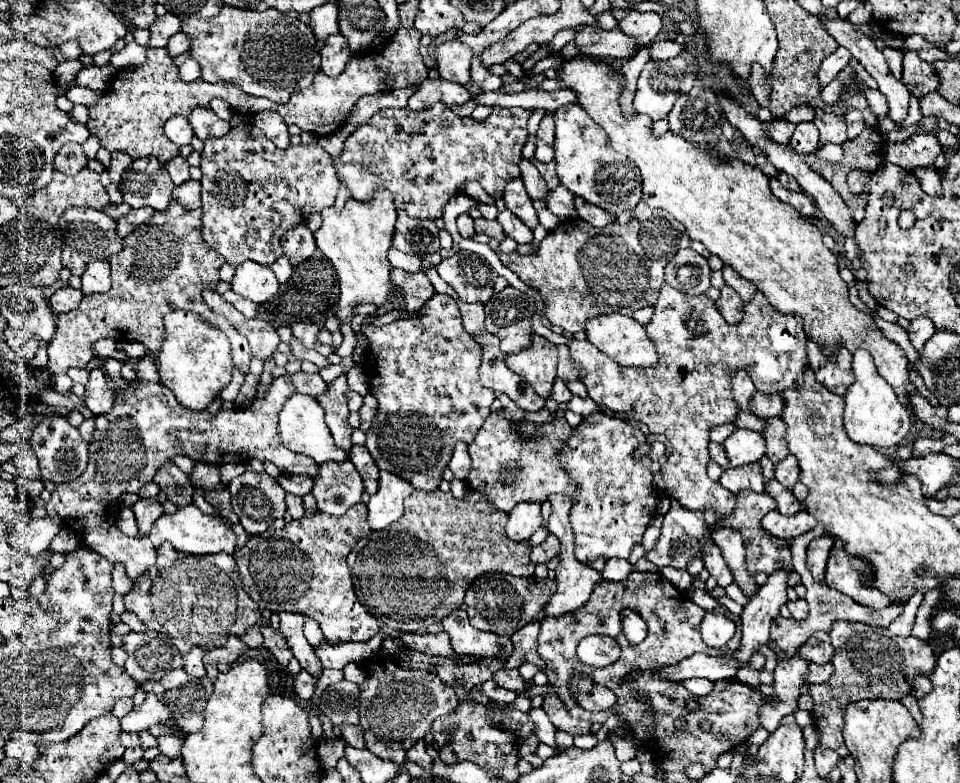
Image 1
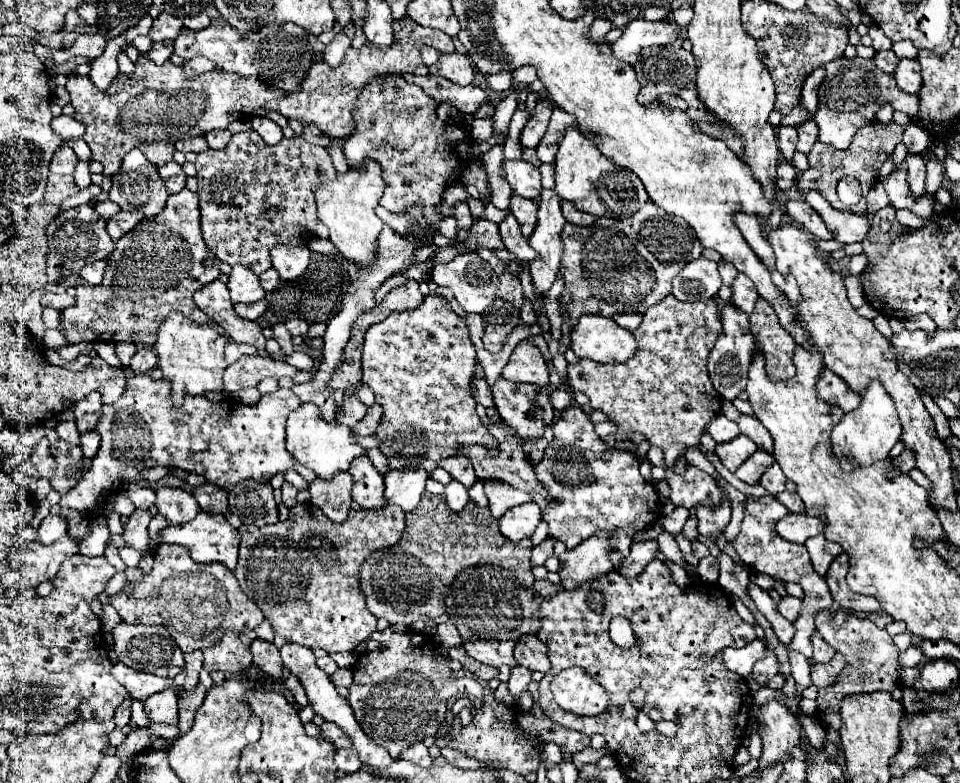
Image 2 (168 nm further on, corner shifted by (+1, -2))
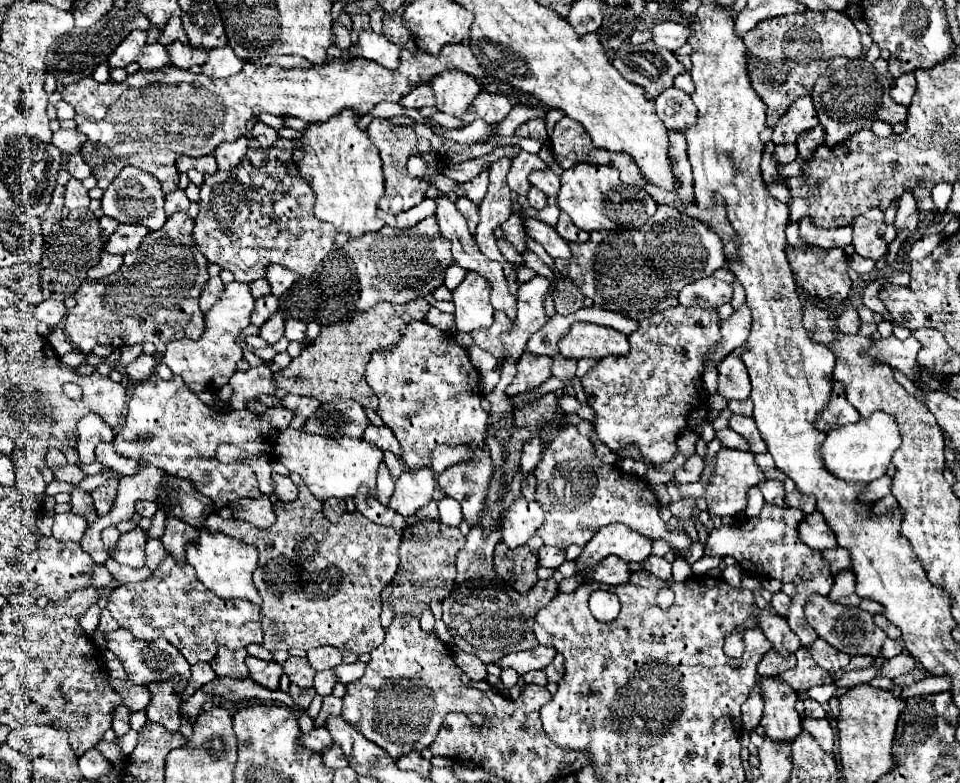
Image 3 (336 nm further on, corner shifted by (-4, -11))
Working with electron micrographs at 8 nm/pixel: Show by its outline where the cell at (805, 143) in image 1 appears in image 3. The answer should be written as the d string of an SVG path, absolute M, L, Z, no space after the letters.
M818 125L816 129L810 129L806 133L802 133L802 137L798 137L798 141L796 141L796 147L800 151L800 157L804 161L810 161L810 157L816 151L816 147L824 145L824 141L826 141L826 133L824 133L822 125Z

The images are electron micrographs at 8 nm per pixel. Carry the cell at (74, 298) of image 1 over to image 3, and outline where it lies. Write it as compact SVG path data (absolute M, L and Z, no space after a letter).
M48 299L48 301L42 301L40 305L36 305L34 309L34 317L38 321L44 321L46 325L58 325L64 317L66 317L66 305L62 301L54 301L54 299Z

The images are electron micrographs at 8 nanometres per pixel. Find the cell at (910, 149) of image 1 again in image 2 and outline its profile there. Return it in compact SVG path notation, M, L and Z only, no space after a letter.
M921 154L907 156L907 182L913 198L925 194L925 160Z

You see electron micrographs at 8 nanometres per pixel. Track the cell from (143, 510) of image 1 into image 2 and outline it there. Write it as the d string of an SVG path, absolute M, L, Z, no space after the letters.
M135 510L129 516L129 522L125 524L123 530L123 540L127 546L135 550L147 550L149 546L149 536L147 536L147 524L151 520L151 514L147 510Z

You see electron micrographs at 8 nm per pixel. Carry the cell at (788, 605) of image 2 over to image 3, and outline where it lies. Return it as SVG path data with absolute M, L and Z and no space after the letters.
M782 591L774 593L774 597L772 597L772 609L774 609L776 613L780 613L782 617L786 617L786 615L788 615L788 607L790 607L790 597L784 595Z

